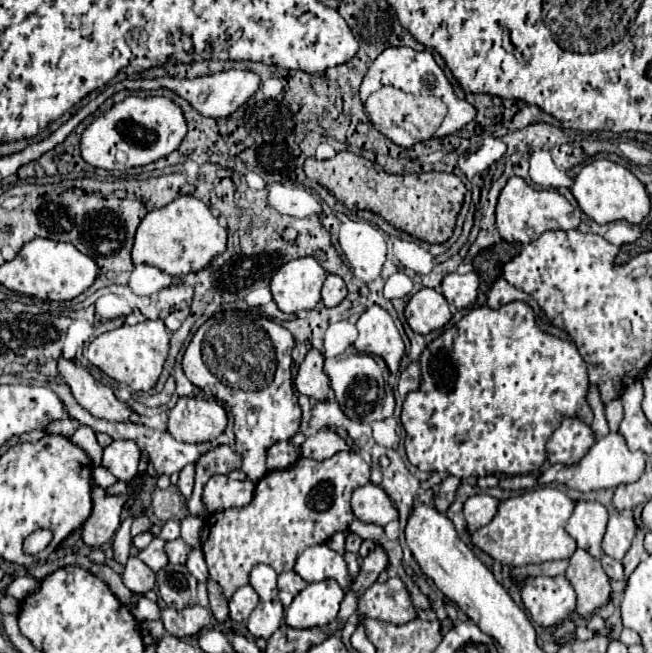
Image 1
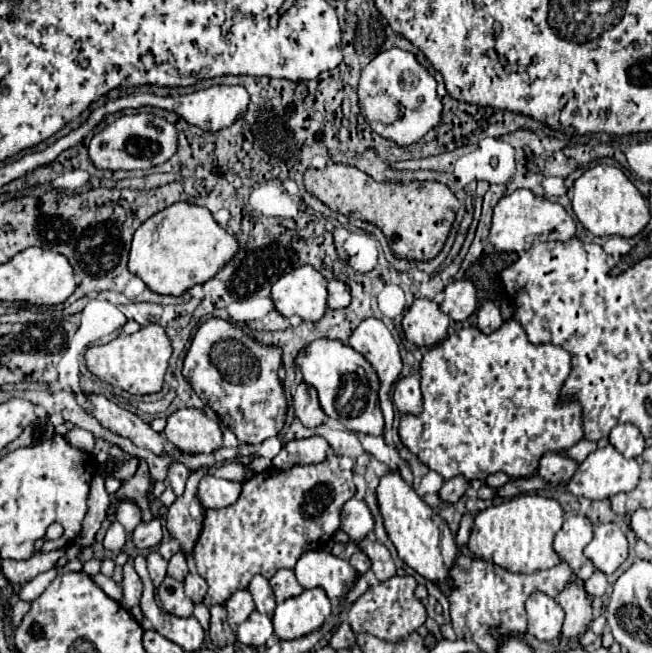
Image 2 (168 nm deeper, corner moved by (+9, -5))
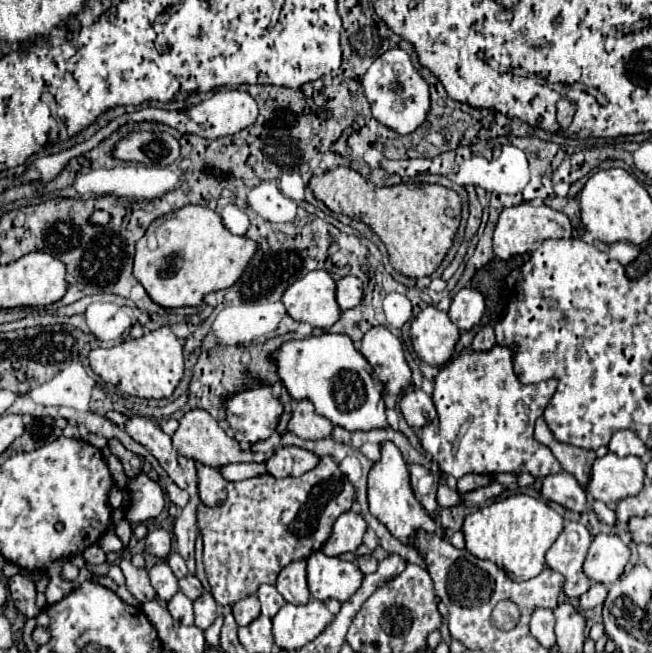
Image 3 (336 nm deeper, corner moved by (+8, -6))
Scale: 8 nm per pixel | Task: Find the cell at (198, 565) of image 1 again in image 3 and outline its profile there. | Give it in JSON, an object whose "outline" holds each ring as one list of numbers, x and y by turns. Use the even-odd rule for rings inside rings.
{"outline":[[204,592,196,602,194,602,194,614,196,614,196,626,206,630,218,616,218,604,212,598,212,594]]}

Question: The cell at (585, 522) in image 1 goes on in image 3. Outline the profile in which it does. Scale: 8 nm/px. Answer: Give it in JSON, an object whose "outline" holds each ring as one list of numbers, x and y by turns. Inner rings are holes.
{"outline":[[566,522,562,534,546,552,546,566,564,576,562,592,570,600,578,600,592,582,582,572,586,552,590,548,592,534,580,522]]}

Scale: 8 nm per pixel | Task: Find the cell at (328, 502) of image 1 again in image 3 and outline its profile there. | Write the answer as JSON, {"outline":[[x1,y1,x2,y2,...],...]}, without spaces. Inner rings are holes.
{"outline":[[326,456,318,466,300,478,274,478,270,474,256,476,242,482,228,484,228,498,224,504,208,508,198,506,198,526,204,540,204,568,212,586,212,596,220,606,232,606,238,600,256,594,260,584,276,584,278,572,294,560,308,558,328,540,336,518,350,510,354,500,354,486,340,472,338,464]]}

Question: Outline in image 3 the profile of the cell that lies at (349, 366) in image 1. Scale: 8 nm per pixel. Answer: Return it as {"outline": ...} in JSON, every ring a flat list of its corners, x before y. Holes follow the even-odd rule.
{"outline":[[322,334,304,340,284,342,270,354,278,368,278,378,292,400,310,400,320,416,346,430,386,428,382,386,374,380,368,360,354,348,346,334]]}

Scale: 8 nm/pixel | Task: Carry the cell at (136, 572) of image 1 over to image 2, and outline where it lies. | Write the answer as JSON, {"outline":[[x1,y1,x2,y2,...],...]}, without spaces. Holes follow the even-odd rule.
{"outline":[[129,559,125,565,123,565,123,607,125,609,131,609,133,605,139,605,139,599,141,599,141,594,143,590,143,585,139,575,135,573,133,569,133,561]]}

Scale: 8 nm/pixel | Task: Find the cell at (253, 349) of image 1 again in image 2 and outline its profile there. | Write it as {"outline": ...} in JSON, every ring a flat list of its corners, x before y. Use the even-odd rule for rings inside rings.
{"outline":[[209,319,193,335,183,361,183,377,203,403,221,419,229,419,229,429,241,443,259,445,275,437,285,425,287,401,277,377,279,367,281,351,277,351,277,347,261,347,261,343,245,335,241,327,231,321]]}

